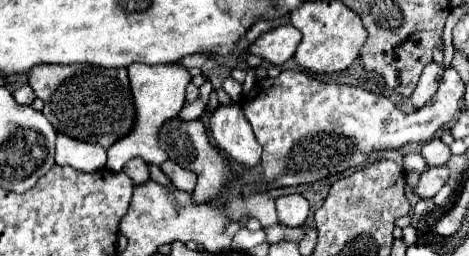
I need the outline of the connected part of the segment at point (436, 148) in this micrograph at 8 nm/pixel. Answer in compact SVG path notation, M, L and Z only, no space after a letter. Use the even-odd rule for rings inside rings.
M434 137L428 143L424 143L420 153L426 157L426 161L430 165L444 165L450 159L450 155L452 155L450 147L440 137Z

